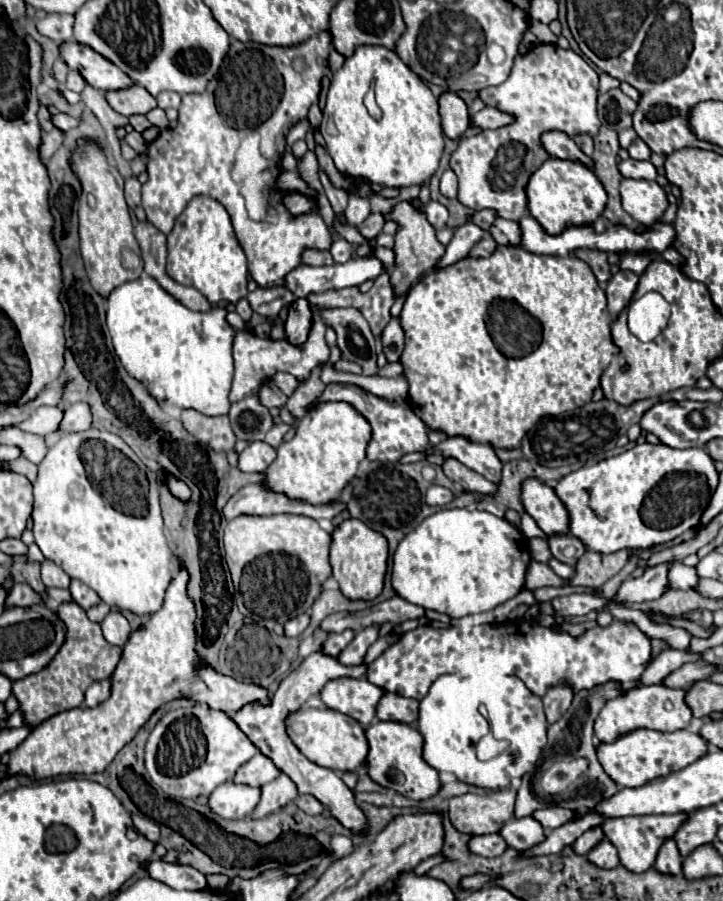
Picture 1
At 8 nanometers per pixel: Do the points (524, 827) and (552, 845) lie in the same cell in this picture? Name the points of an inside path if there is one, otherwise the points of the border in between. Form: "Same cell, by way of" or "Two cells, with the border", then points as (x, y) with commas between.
Two cells, with the border (520, 853), (521, 851), (529, 850), (529, 847), (536, 846), (537, 843), (543, 842), (545, 840), (545, 829)

